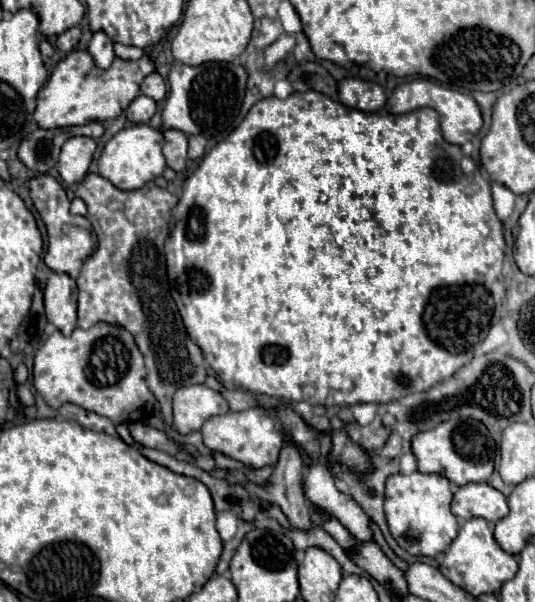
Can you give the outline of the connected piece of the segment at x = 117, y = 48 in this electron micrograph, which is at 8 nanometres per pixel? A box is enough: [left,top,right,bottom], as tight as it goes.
[114,42,144,60]

